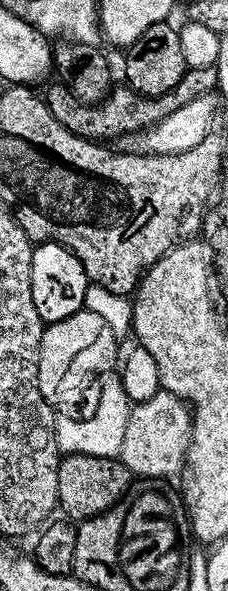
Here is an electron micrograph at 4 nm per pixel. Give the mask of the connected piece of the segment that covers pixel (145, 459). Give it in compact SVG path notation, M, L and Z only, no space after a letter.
M159 390L144 402L134 404L130 410L128 426L124 429L124 442L120 459L122 465L135 477L177 477L186 463L186 451L190 445L192 412L186 401L176 394Z

